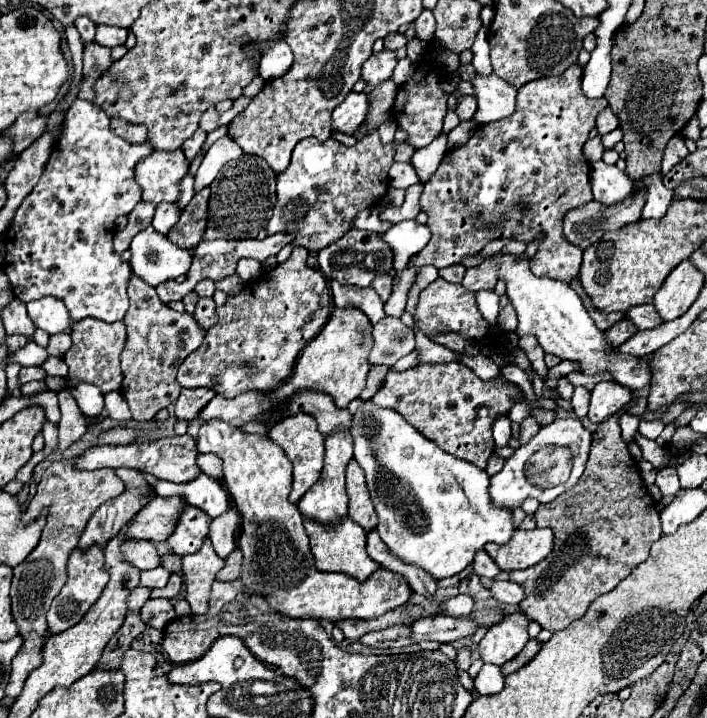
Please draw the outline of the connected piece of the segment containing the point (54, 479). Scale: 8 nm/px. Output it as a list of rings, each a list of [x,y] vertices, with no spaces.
[[[61,460],[53,462],[41,482],[37,484],[37,492],[33,500],[29,502],[27,510],[23,512],[23,522],[35,520],[43,510],[49,512],[47,526],[43,530],[43,536],[37,544],[37,548],[13,568],[13,584],[11,584],[11,602],[13,602],[13,618],[19,624],[19,634],[27,638],[31,632],[45,634],[47,632],[47,620],[45,614],[53,602],[53,598],[59,594],[61,586],[65,584],[65,566],[69,554],[77,548],[79,538],[93,516],[93,512],[105,504],[111,498],[117,498],[123,494],[125,484],[115,474],[115,470],[79,470],[73,460]]]

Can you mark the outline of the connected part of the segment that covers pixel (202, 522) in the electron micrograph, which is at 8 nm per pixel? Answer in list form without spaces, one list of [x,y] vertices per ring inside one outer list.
[[[187,506],[181,522],[177,522],[177,530],[167,540],[169,548],[179,556],[195,554],[209,536],[209,524],[211,518],[203,510]]]

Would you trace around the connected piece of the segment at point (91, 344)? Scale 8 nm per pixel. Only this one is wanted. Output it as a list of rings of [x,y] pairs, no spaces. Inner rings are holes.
[[[95,318],[81,320],[71,328],[73,346],[65,354],[65,362],[69,366],[69,378],[77,378],[101,388],[101,392],[113,392],[121,388],[121,368],[119,368],[119,354],[125,346],[125,324],[123,322],[101,322]]]

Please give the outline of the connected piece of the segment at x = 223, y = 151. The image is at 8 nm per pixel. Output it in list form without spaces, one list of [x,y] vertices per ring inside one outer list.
[[[223,136],[219,138],[205,154],[199,170],[197,170],[197,176],[195,176],[195,192],[207,188],[215,178],[217,174],[221,172],[221,168],[229,162],[229,160],[235,160],[243,154],[243,150],[239,148],[239,144],[235,140],[231,140],[229,136]]]

